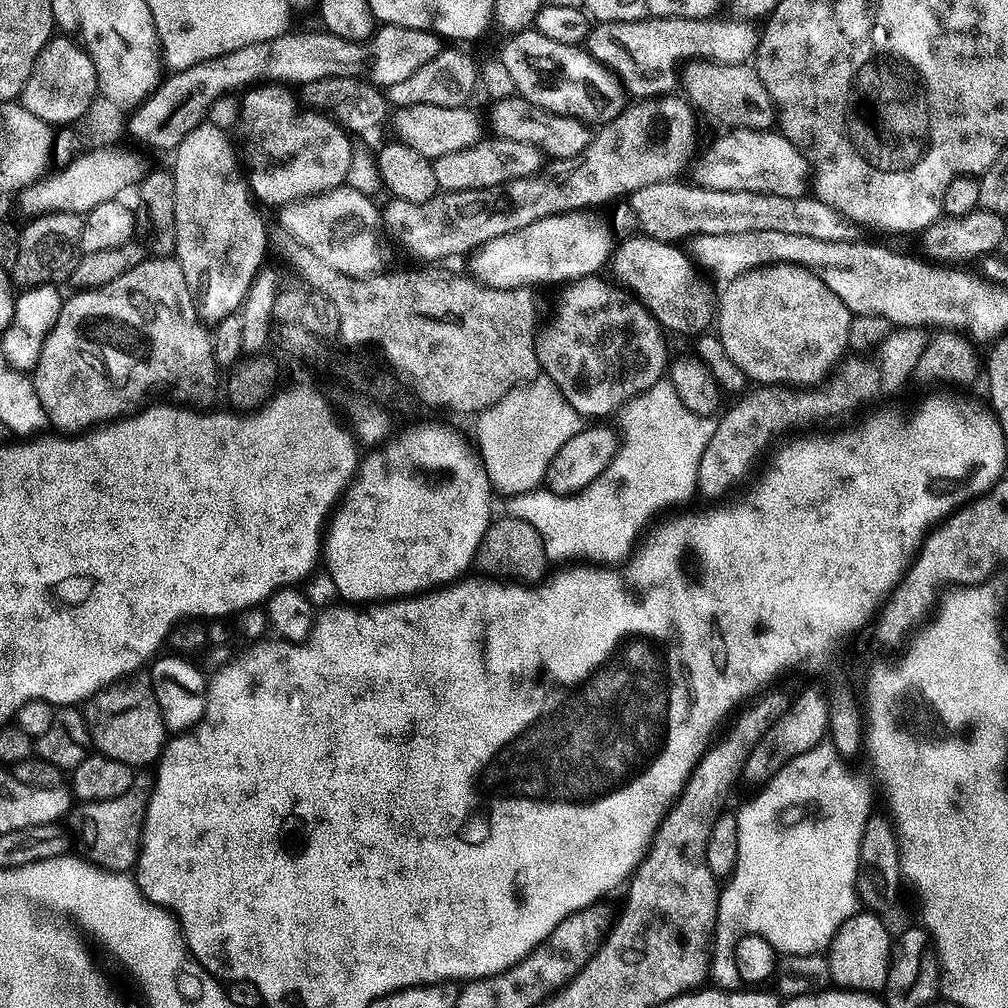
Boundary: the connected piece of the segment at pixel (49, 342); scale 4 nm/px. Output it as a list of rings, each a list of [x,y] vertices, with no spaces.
[[[146,258],[134,270],[126,270],[122,278],[114,278],[114,282],[106,282],[106,286],[76,290],[65,299],[62,310],[58,314],[58,322],[46,334],[46,342],[42,342],[42,354],[38,354],[38,362],[30,373],[33,388],[37,392],[42,409],[48,415],[49,425],[60,434],[83,434],[97,426],[103,426],[122,420],[154,404],[175,404],[193,410],[208,410],[216,400],[216,372],[218,365],[212,353],[209,331],[201,323],[196,313],[196,303],[188,289],[182,274],[182,266],[175,258]]]

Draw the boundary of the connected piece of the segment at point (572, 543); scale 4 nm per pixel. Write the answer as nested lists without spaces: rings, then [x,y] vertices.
[[[665,378],[650,386],[650,390],[629,400],[620,409],[618,419],[620,430],[618,428],[619,444],[616,453],[606,470],[602,470],[602,474],[598,474],[598,478],[594,478],[590,486],[586,486],[574,496],[549,495],[548,500],[536,500],[532,508],[523,509],[524,519],[530,522],[530,526],[534,526],[534,530],[538,530],[549,561],[568,562],[571,561],[568,560],[571,556],[585,556],[588,559],[585,561],[601,562],[606,566],[627,561],[655,512],[697,495],[698,466],[702,462],[702,454],[706,451],[710,438],[714,438],[716,429],[716,420],[713,417],[699,416],[694,414],[694,410],[686,410],[686,406],[682,406],[682,398],[678,398],[674,390],[672,381]]]

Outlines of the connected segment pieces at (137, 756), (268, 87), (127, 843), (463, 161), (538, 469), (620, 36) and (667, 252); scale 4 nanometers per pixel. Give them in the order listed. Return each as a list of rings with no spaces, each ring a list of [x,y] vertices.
[[[133,674],[123,680],[95,692],[83,709],[84,721],[88,723],[88,732],[92,736],[92,748],[99,755],[118,758],[134,770],[143,769],[144,764],[155,765],[164,751],[166,733],[158,702],[154,698],[151,675]]]
[[[264,82],[259,86],[249,87],[247,91],[239,97],[240,116],[237,118],[237,122],[234,127],[234,140],[238,145],[239,162],[242,165],[243,171],[246,173],[247,184],[251,189],[251,195],[255,197],[260,204],[262,202],[264,204],[283,206],[294,200],[300,200],[303,196],[314,196],[317,193],[325,192],[330,188],[339,188],[345,183],[349,162],[351,162],[352,145],[350,146],[348,142],[348,139],[350,138],[345,132],[345,129],[341,128],[331,116],[325,113],[313,112],[312,109],[307,106],[298,106],[293,93],[291,96],[288,92],[291,91],[289,91],[287,87],[281,86],[279,83]]]
[[[140,770],[133,775],[130,790],[126,790],[126,794],[118,794],[118,798],[110,798],[106,802],[81,803],[75,809],[75,835],[79,843],[81,840],[88,847],[87,859],[100,868],[109,868],[112,872],[128,872],[136,867],[136,859],[140,857],[140,841],[144,838],[144,819],[154,783],[153,777],[146,773],[147,771]]]
[[[482,138],[477,144],[454,150],[450,154],[442,154],[440,158],[432,161],[432,165],[434,178],[438,178],[441,190],[482,190],[498,188],[511,180],[532,176],[542,166],[542,153],[539,148],[530,146],[530,142],[510,142],[510,138]]]
[[[540,374],[536,379],[529,380],[527,384],[521,384],[507,392],[504,397],[498,402],[494,402],[490,407],[485,408],[483,412],[475,417],[476,420],[476,436],[474,435],[474,444],[480,453],[480,461],[486,466],[486,474],[492,483],[493,493],[500,494],[500,492],[528,492],[537,483],[538,485],[543,481],[544,474],[548,469],[548,464],[554,458],[554,454],[566,442],[570,442],[570,438],[574,438],[574,434],[578,434],[586,426],[585,417],[578,414],[578,410],[574,410],[574,406],[570,406],[570,402],[566,402],[566,398],[558,390],[558,386],[554,386],[554,382],[549,380],[547,376]]]
[[[657,16],[651,20],[596,22],[589,27],[586,51],[616,74],[629,97],[661,96],[677,87],[678,60],[687,62],[697,58],[714,60],[719,64],[746,64],[755,57],[761,29],[751,19],[716,19],[720,18],[695,20],[681,16]]]
[[[635,235],[615,245],[610,257],[610,268],[616,271],[616,278],[637,300],[644,303],[646,310],[650,310],[660,327],[669,333],[694,336],[705,333],[713,325],[716,302],[714,292],[712,296],[710,286],[695,261],[685,249],[683,252],[682,249],[676,248],[680,246],[675,243],[655,240],[653,236]]]

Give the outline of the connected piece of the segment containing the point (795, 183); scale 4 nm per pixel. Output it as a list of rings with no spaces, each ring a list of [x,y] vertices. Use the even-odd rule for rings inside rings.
[[[733,128],[725,131],[704,152],[700,161],[697,159],[696,176],[700,187],[710,190],[730,190],[731,192],[762,192],[778,194],[782,198],[798,198],[805,195],[806,179],[810,170],[804,156],[779,131],[759,132],[753,128]]]

